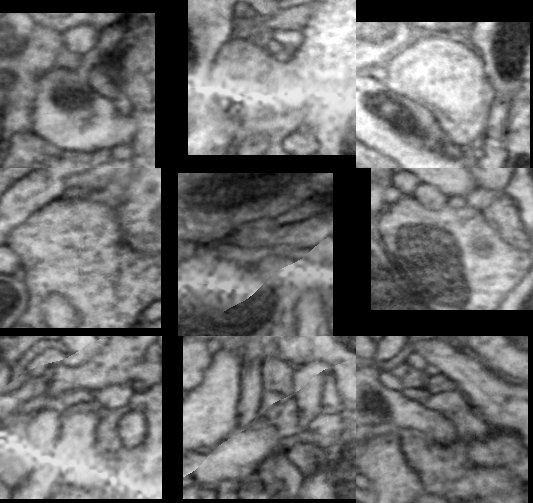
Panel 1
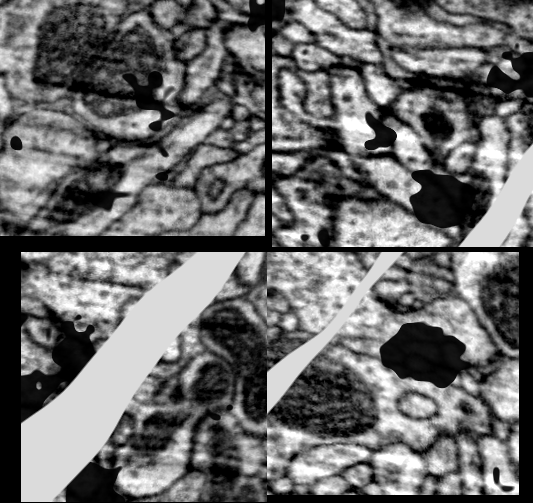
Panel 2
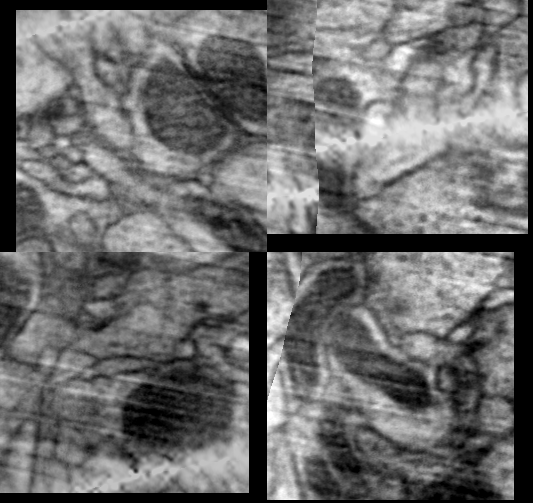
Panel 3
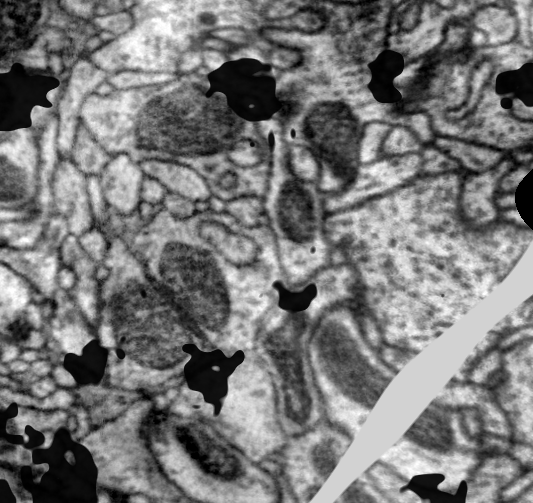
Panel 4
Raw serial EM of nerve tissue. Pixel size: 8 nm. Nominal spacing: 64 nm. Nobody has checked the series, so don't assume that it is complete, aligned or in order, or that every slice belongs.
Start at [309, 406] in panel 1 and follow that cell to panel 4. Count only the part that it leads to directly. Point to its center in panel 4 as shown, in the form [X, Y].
[72, 199]

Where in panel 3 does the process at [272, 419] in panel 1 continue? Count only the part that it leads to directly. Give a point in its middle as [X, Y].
[106, 41]

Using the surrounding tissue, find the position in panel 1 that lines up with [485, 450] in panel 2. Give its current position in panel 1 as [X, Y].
[236, 357]

